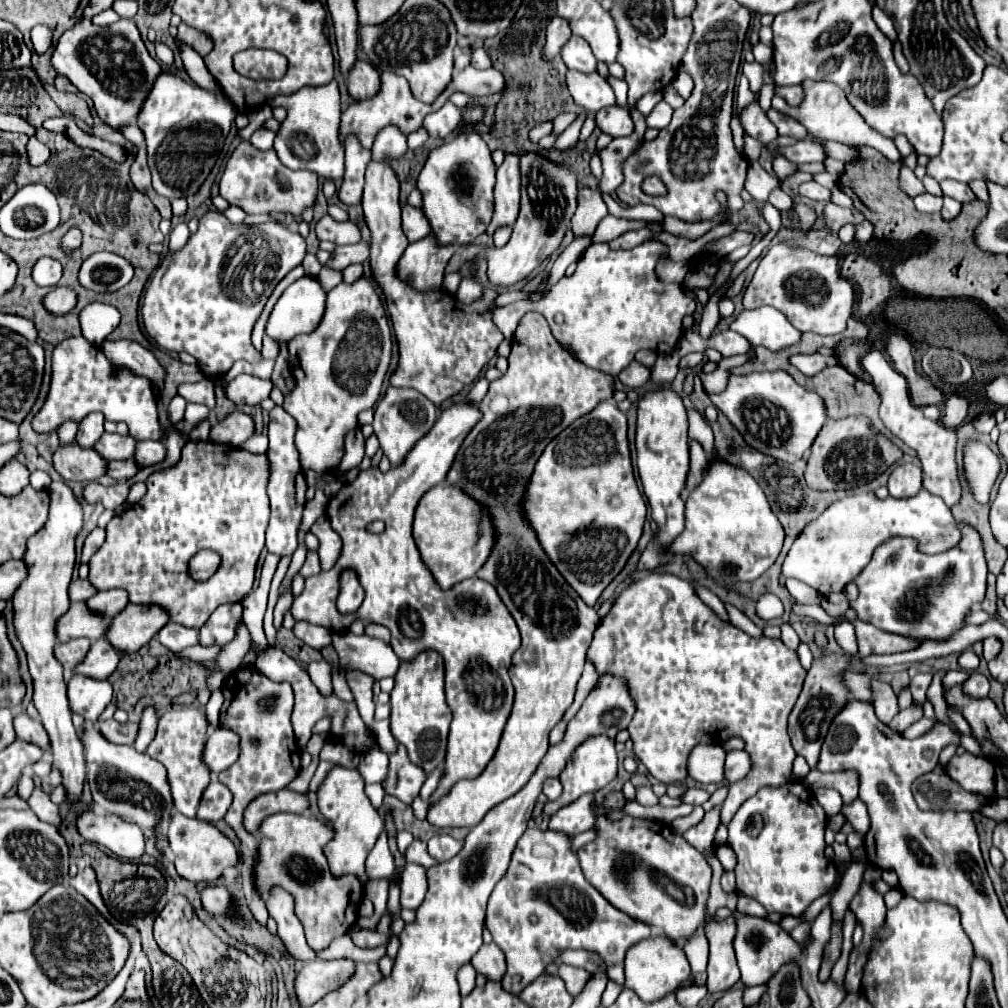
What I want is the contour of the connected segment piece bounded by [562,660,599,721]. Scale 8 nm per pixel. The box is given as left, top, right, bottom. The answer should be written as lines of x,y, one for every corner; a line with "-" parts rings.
586,660
583,674
577,683
577,695
574,698
573,704
565,712
562,720
569,721
576,715
577,711
581,708
583,701
596,684
598,678
599,675
597,675
593,665

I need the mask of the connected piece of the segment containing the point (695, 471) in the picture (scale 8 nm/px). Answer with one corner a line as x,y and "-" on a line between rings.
691,443
691,471
689,471
689,481
687,481
687,487
683,491
683,499
687,499
689,491
695,487
695,483
699,481
701,477
701,469
707,465
707,457
705,457
705,451
699,443

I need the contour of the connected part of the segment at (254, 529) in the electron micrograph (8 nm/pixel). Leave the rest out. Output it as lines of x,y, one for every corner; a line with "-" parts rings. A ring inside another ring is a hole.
189,441
183,447
181,461
175,467
153,473
145,483
147,483
147,495
139,503
131,505
125,513
115,515
109,521
109,525
107,525
107,539
99,547
99,551
91,557
89,581
91,581
91,585
95,585
95,589
127,589
129,603
135,603
135,605
159,605
161,609
167,609
169,621
185,625
185,627
199,629
219,605
223,605
223,603
239,603
253,587
255,565
257,565
257,559
261,555
261,549
265,547
265,529
267,529
267,521
269,521
269,497
265,493
265,485
267,485
267,457
265,455
251,455
251,453
241,451
239,447
231,447
231,445
219,445
219,443
211,443
211,441
-
199,549
213,549
213,551
217,551
221,555
219,571
211,579
207,579
203,583
195,583
187,575
187,563
189,563
191,555
195,555
195,551
199,551

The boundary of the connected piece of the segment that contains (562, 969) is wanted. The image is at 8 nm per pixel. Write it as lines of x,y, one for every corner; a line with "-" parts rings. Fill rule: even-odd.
559,965
559,977
565,981
567,985
567,991
577,997
581,991
583,991
583,985
591,979
591,973
585,971
585,969
577,969
577,967
571,967
571,965

